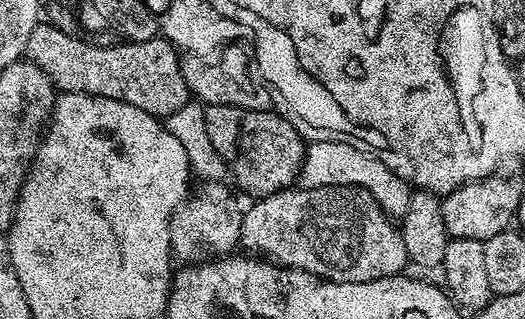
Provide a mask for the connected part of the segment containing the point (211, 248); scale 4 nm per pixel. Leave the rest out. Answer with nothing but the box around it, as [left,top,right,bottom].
[170,183,244,263]

